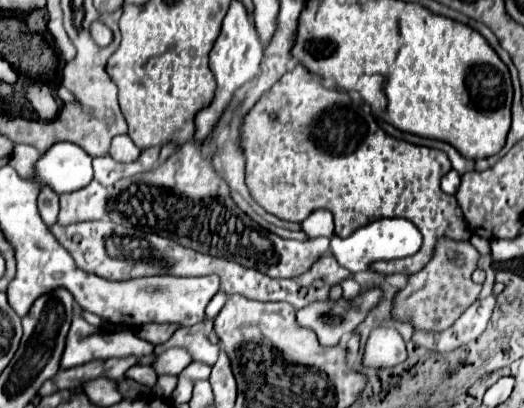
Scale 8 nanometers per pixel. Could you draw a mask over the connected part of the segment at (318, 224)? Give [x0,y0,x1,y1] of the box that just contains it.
[301,210,333,238]

